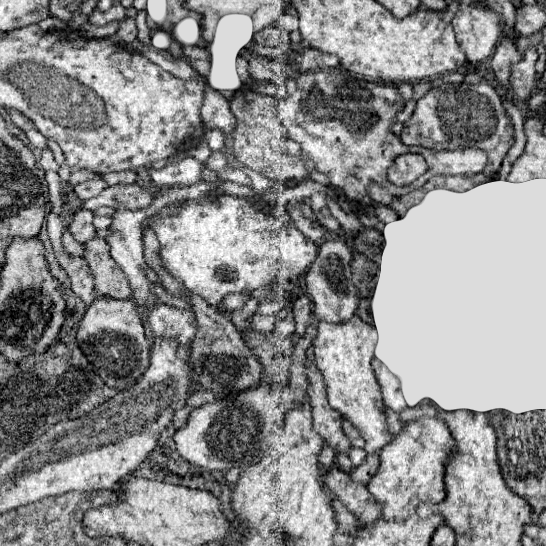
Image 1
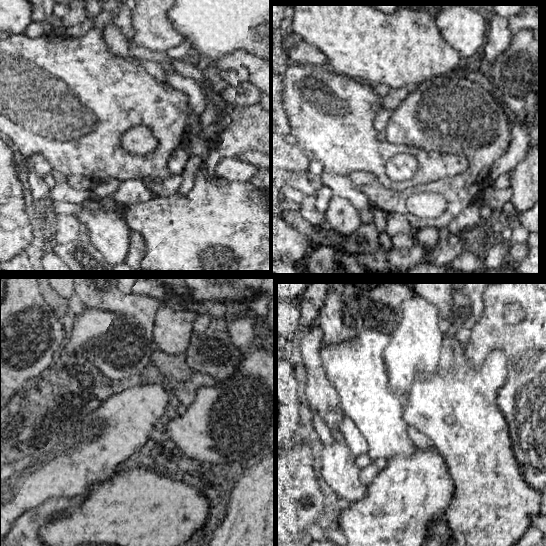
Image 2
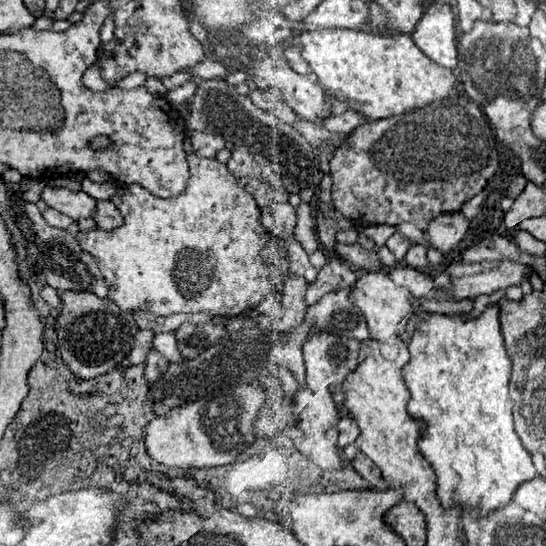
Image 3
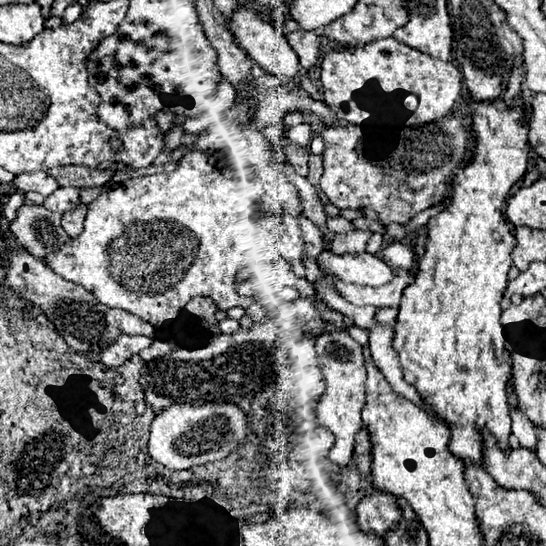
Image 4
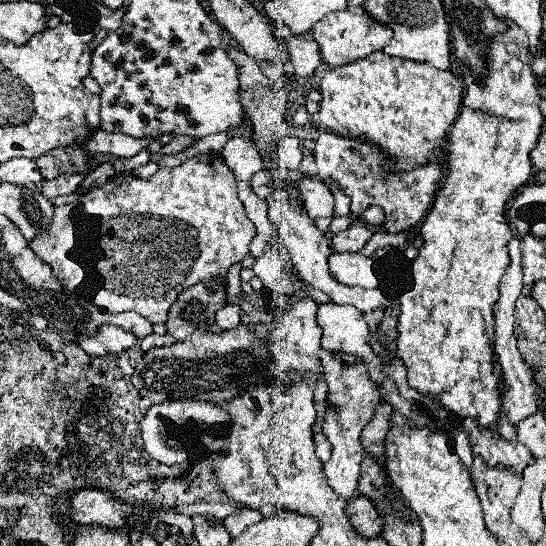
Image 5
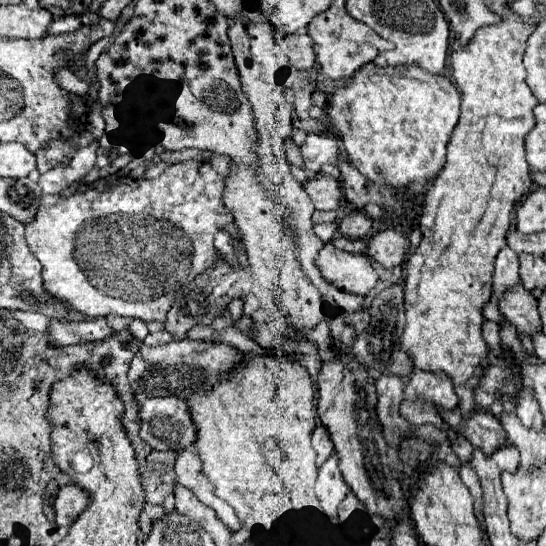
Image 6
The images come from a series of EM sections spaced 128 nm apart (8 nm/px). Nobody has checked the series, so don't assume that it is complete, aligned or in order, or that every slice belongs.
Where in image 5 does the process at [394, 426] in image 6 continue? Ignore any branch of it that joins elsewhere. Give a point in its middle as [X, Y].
[374, 435]

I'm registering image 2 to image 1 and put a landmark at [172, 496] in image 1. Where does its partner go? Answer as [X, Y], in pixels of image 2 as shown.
[177, 491]

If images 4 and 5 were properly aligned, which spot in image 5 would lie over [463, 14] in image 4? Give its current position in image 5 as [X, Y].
[465, 18]

